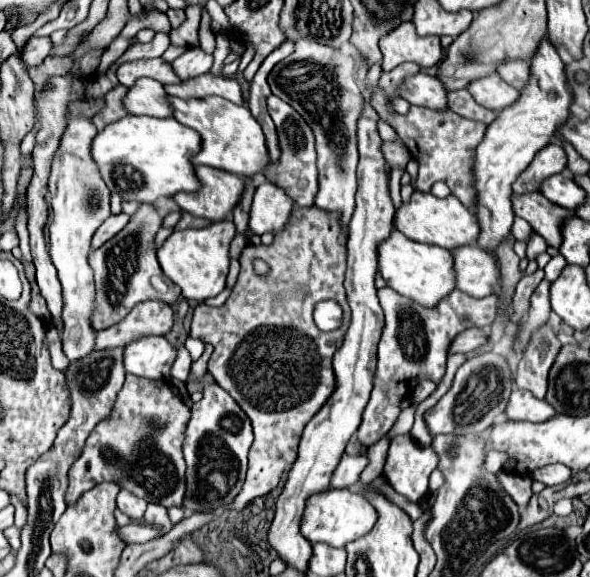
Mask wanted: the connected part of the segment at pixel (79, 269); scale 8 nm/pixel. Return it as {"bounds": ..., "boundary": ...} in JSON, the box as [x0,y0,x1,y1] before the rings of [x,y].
{"bounds":[49,116,109,360],"boundary":[[[67,116],[67,128],[61,136],[61,144],[53,156],[51,176],[49,176],[49,194],[53,206],[51,232],[51,260],[59,272],[63,286],[63,352],[69,360],[79,360],[93,352],[95,330],[91,328],[91,310],[93,310],[93,270],[87,264],[87,254],[91,246],[91,236],[103,224],[109,212],[109,188],[101,180],[97,166],[91,158],[89,146],[97,128],[93,128],[89,116]]]}

